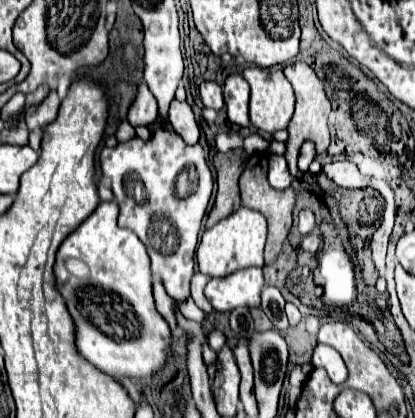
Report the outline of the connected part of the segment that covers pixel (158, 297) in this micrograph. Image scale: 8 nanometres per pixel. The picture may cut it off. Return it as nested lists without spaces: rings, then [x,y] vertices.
[[[155,281],[155,301],[157,301],[157,309],[159,313],[165,317],[165,321],[169,321],[171,331],[175,329],[175,317],[173,317],[173,305],[175,301],[165,293],[163,285],[159,281]]]

